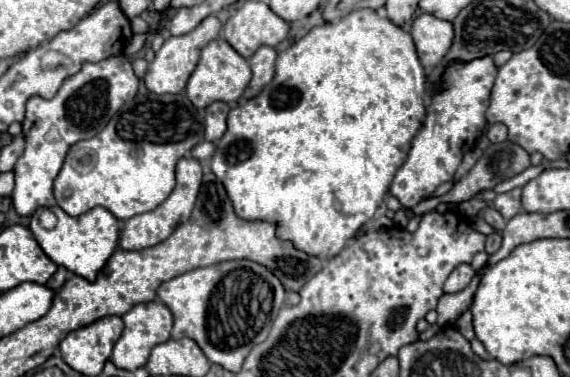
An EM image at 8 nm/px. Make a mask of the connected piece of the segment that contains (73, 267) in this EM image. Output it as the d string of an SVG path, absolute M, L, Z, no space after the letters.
M53 205L51 211L57 215L57 227L51 229L51 231L47 231L47 229L43 229L39 225L39 215L37 213L31 217L29 229L35 235L39 247L57 265L63 265L69 271L73 271L73 273L77 273L77 275L81 275L81 277L85 277L89 281L95 279L99 269L107 263L107 259L117 249L117 243L119 243L119 221L105 207L93 207L87 213L77 215L77 217L67 215L57 205Z

